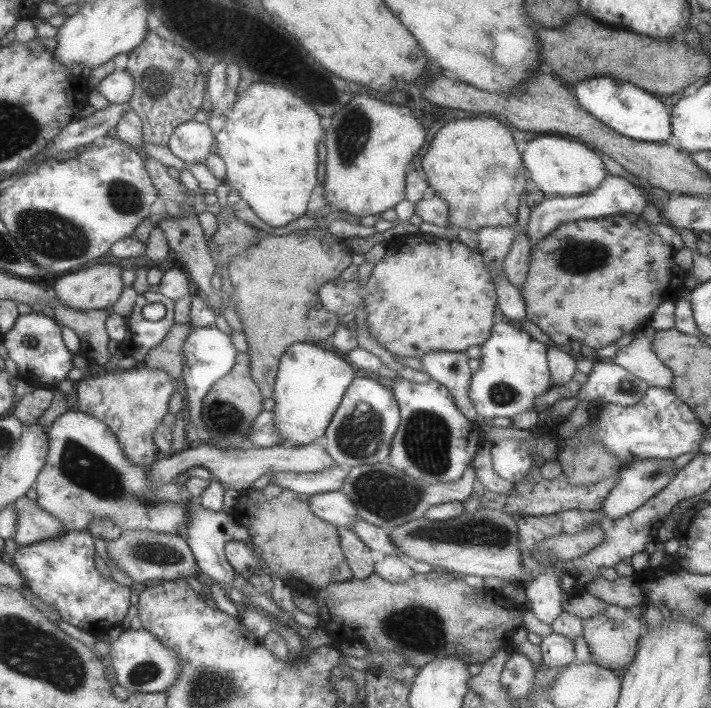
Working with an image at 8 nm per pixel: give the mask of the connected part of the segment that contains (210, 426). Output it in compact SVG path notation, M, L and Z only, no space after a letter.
M238 352L232 370L218 379L203 399L201 416L205 430L210 433L209 445L220 449L243 446L250 449L252 445L249 435L259 412L264 411L264 400L258 385L254 384L250 375L249 352Z

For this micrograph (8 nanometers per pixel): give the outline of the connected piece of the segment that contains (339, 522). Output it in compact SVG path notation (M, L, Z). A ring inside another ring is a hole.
M342 491L308 495L308 502L314 515L337 527L344 526L350 530L359 518L354 502Z

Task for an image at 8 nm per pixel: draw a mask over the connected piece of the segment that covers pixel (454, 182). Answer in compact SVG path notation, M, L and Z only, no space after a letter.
M468 118L446 124L432 140L430 150L422 158L422 166L433 189L432 195L442 198L448 206L448 227L468 228L474 232L486 226L507 226L517 224L520 197L524 194L528 176L523 158L516 149L510 125L503 119Z

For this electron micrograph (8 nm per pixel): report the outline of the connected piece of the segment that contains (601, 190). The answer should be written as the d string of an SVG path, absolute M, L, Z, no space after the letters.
M608 174L604 181L602 181L602 185L588 194L575 195L572 197L552 197L545 199L541 204L538 204L538 206L532 207L527 228L528 237L530 237L530 248L534 250L534 247L538 245L538 241L542 241L544 237L552 233L552 231L562 223L600 218L600 216L606 217L611 214L639 216L646 206L646 203L644 190L638 188L638 184L632 184L632 182L626 180L626 178L610 176L610 174Z

